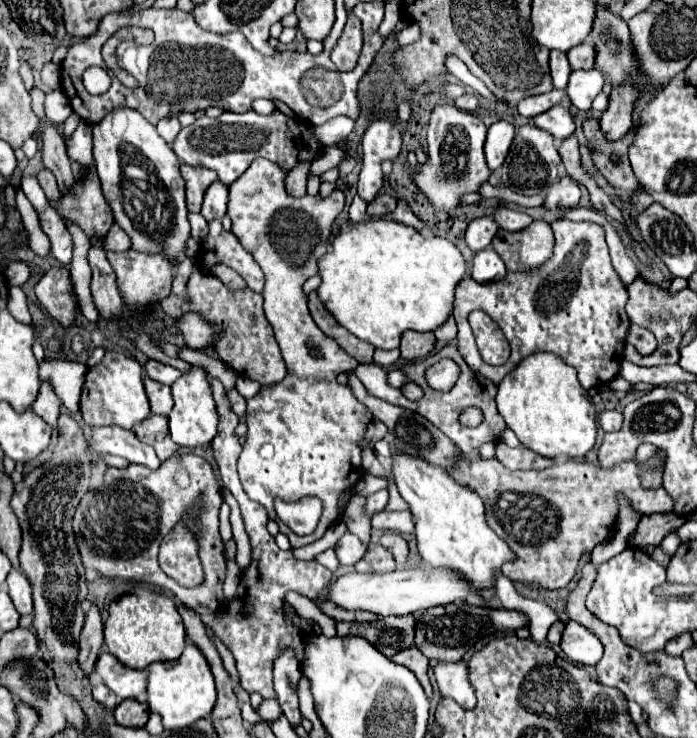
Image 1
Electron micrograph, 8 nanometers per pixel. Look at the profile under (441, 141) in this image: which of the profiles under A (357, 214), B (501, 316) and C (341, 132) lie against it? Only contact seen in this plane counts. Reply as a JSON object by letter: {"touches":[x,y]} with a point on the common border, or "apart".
{"A":"apart","B":"apart","C":"apart"}

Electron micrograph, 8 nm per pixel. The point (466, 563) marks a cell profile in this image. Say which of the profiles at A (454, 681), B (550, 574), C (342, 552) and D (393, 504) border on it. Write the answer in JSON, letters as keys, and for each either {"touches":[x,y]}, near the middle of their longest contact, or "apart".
{"A":"apart","B":{"touches":[486,519]},"C":"apart","D":{"touches":[399,493]}}

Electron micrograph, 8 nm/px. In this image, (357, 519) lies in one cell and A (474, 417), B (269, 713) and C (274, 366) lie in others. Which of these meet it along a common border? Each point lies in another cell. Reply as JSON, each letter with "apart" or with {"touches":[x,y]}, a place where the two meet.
{"A":"apart","B":"apart","C":"apart"}

